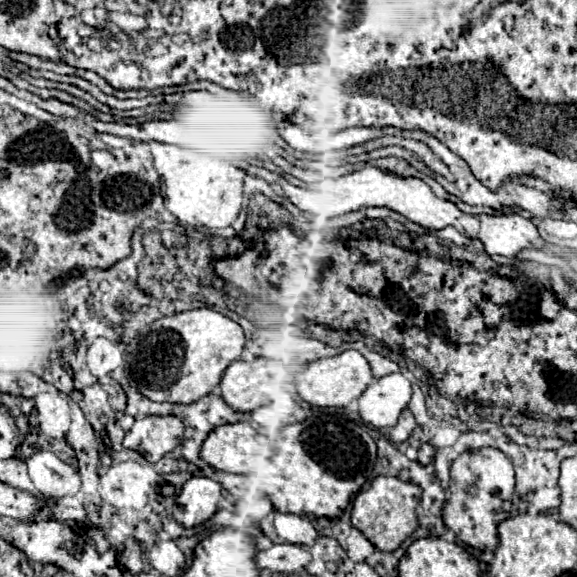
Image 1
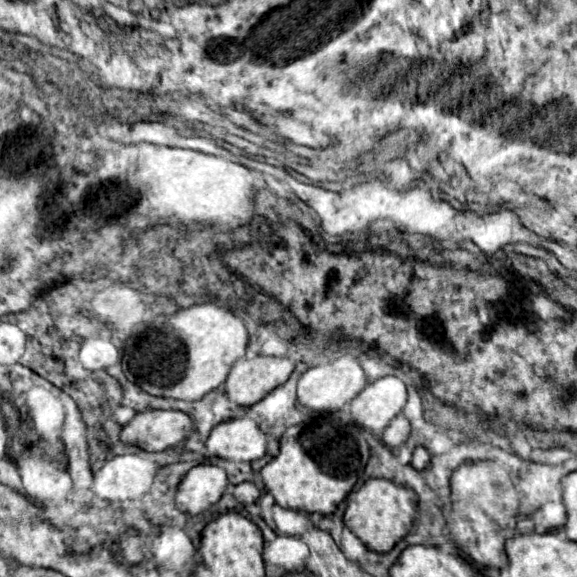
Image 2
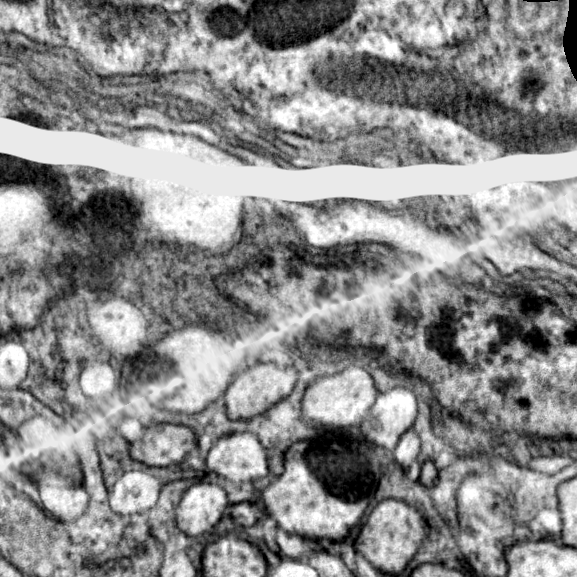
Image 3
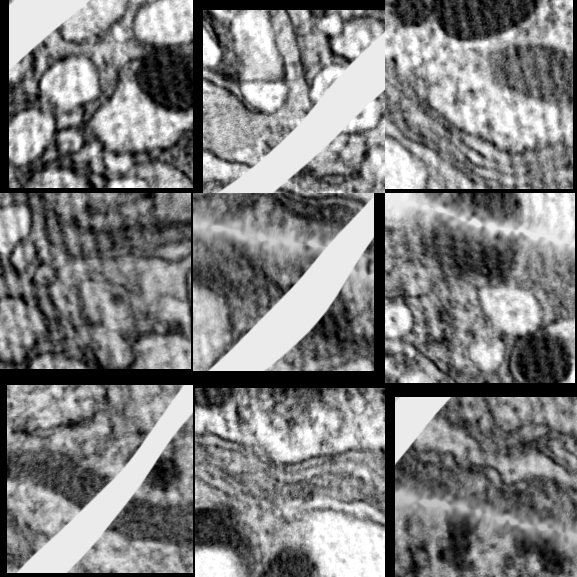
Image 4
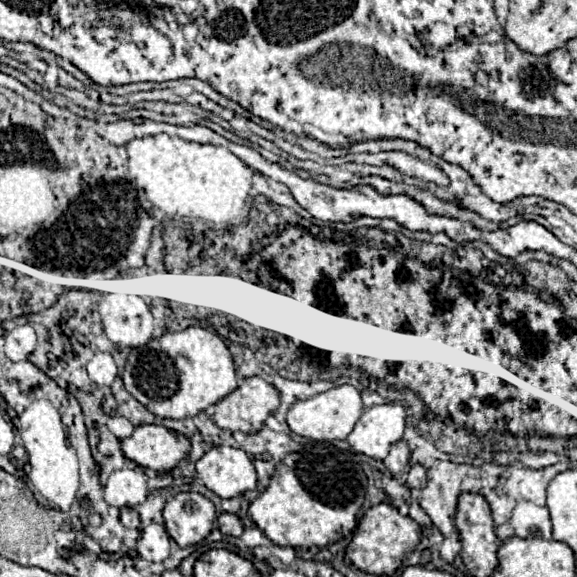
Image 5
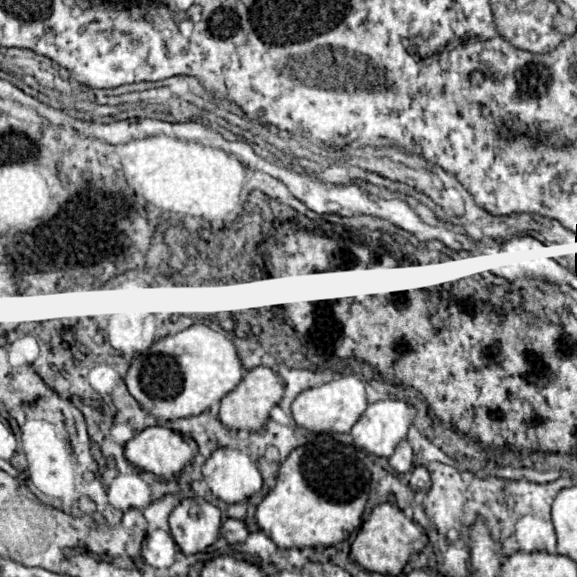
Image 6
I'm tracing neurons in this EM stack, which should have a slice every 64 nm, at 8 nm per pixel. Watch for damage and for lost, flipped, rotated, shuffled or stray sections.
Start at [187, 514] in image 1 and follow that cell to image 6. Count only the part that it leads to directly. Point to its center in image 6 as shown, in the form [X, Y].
[196, 526]

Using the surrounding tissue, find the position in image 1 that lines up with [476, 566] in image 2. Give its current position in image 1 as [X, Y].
[473, 553]

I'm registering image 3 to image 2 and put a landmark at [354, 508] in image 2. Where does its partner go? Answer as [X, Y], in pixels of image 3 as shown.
[367, 531]

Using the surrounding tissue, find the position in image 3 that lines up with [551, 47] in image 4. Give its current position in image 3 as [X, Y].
[363, 52]

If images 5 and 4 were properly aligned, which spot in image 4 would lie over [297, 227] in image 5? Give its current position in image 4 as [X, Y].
[270, 199]

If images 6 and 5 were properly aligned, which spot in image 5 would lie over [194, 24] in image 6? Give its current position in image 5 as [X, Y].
[199, 28]

